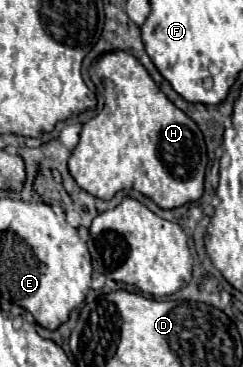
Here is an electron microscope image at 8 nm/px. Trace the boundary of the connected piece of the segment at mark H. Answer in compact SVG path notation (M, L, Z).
M105 53L89 73L96 82L99 115L83 125L81 139L69 157L69 173L77 185L99 199L113 199L117 191L135 187L161 209L197 201L203 195L207 155L195 121L165 97L131 53Z

